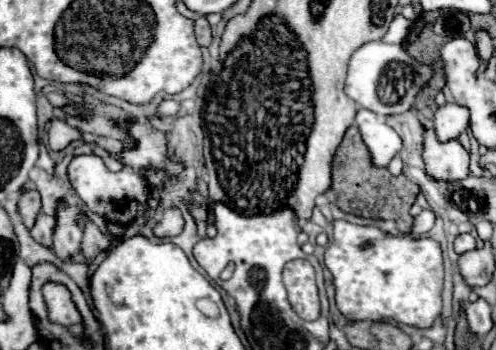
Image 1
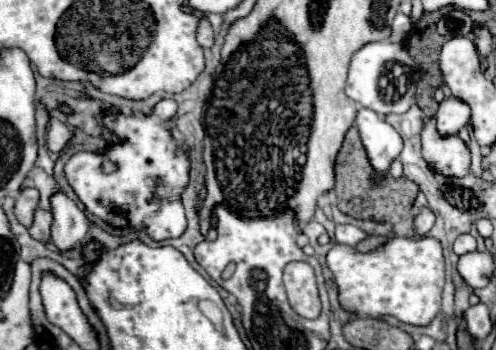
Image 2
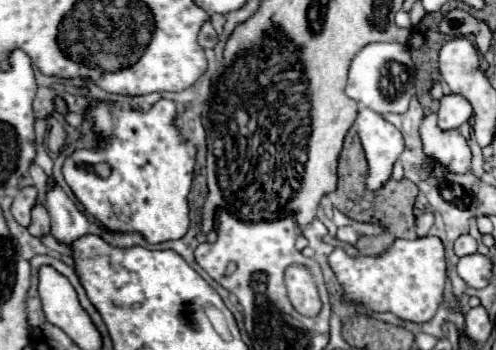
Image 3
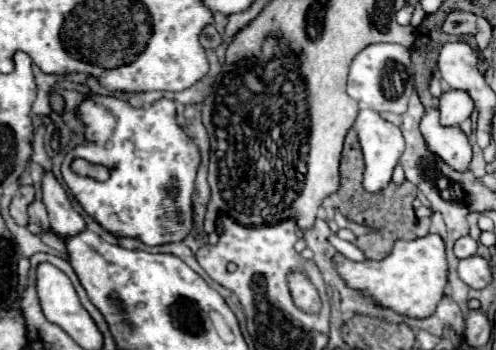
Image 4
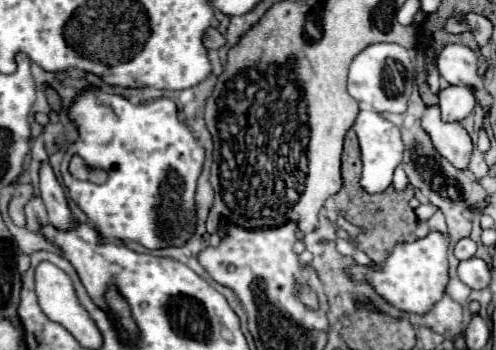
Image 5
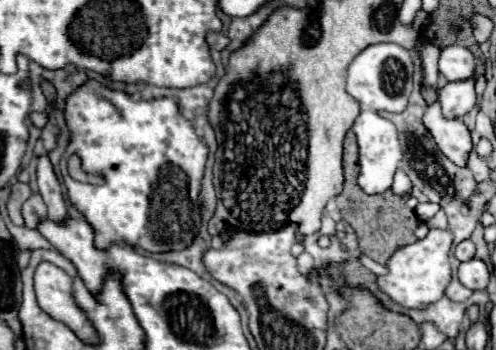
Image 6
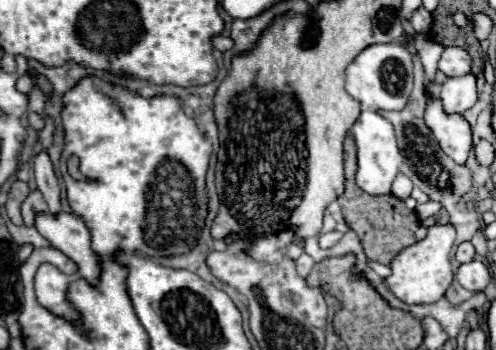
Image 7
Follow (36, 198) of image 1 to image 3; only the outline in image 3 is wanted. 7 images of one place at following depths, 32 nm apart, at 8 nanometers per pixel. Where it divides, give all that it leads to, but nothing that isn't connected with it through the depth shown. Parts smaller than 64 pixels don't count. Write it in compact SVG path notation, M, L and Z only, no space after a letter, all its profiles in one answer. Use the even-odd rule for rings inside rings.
M28 186L28 188L22 188L18 192L18 196L14 198L14 204L12 204L12 214L14 218L18 220L18 224L22 226L30 226L30 210L36 206L36 198L38 198L38 190Z

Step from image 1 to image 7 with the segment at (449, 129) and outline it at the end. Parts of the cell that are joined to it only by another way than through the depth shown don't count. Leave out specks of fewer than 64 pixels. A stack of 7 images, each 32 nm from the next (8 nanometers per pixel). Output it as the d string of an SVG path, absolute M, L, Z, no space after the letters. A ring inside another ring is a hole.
M468 74L468 76L456 78L456 80L446 80L442 86L440 100L442 100L446 114L464 114L478 100L476 76Z

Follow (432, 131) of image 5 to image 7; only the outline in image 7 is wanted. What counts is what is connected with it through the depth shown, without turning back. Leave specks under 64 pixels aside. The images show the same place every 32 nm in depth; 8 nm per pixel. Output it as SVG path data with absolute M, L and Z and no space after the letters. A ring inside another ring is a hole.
M434 100L426 108L424 122L432 130L444 154L448 154L456 164L464 164L472 150L472 130L464 116L444 116L440 100Z

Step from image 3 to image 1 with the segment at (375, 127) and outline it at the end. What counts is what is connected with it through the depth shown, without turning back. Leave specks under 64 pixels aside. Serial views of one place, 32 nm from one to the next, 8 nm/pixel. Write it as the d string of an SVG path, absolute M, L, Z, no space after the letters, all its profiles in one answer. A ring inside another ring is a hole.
M358 110L356 114L356 124L360 128L362 140L368 146L372 160L376 166L388 166L388 162L394 158L394 154L400 152L402 140L400 136L384 122L382 116L368 112L368 110Z

